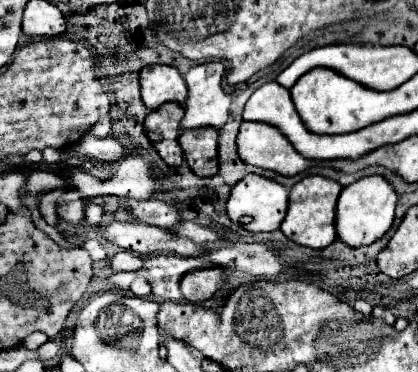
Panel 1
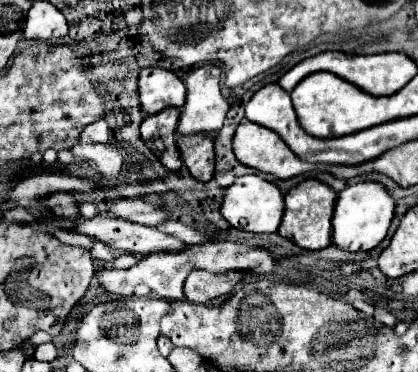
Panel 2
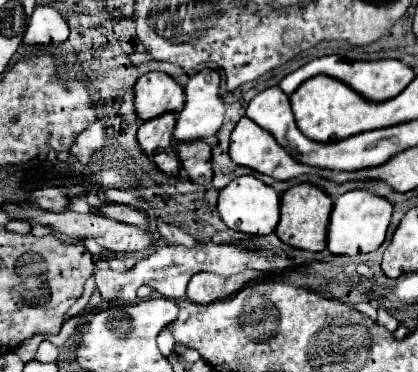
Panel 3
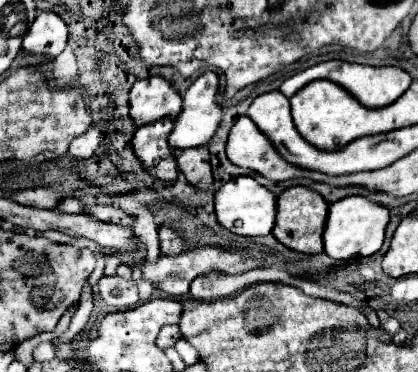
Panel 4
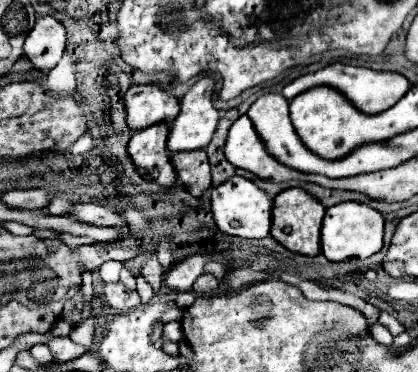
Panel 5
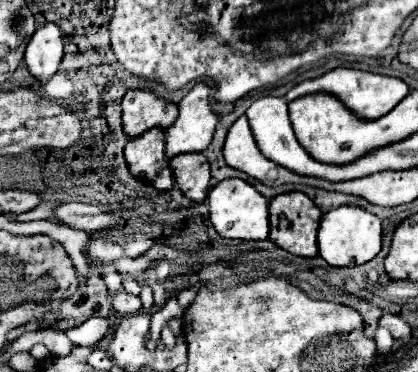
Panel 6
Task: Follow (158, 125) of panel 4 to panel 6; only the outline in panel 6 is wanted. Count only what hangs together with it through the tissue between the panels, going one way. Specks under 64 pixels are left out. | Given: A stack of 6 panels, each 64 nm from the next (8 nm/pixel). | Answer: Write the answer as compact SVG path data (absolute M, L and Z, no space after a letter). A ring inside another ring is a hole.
M152 128L136 138L130 138L124 148L130 172L158 190L170 190L174 186L172 168L164 152L164 138L162 128Z

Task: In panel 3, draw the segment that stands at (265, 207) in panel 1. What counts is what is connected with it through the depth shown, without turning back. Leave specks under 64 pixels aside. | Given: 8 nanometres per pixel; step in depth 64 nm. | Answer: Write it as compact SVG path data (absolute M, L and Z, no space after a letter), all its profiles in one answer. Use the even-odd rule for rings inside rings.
M240 176L220 190L218 212L224 224L232 230L246 234L272 234L280 222L280 196L278 192L254 176Z

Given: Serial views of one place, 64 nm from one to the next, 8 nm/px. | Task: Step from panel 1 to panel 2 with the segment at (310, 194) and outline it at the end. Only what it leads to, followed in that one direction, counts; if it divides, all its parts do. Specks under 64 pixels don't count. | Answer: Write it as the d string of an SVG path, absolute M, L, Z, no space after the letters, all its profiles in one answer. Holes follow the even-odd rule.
M308 178L294 186L286 194L286 204L284 204L284 218L278 228L278 234L292 240L300 248L306 250L322 250L332 244L332 214L334 214L334 202L336 202L336 192L328 184Z

